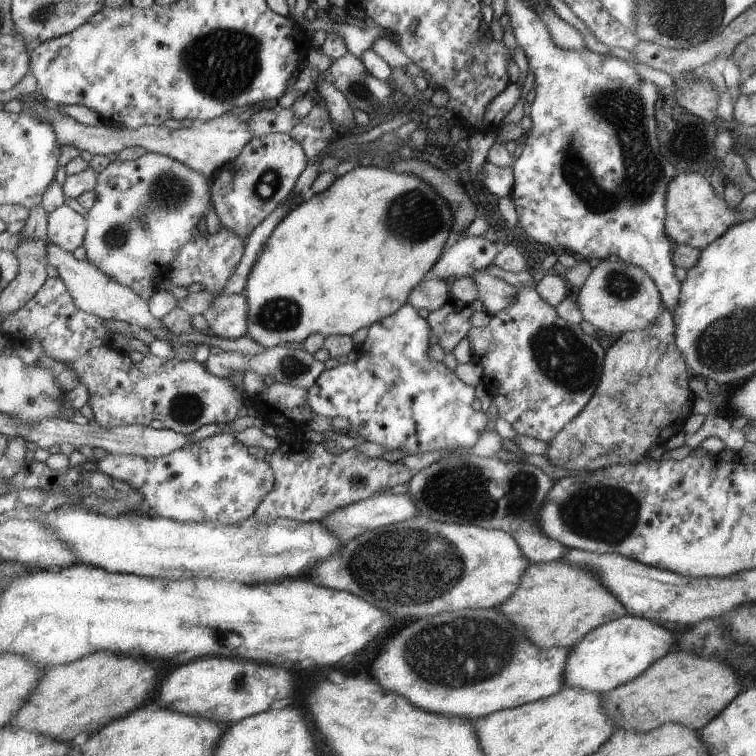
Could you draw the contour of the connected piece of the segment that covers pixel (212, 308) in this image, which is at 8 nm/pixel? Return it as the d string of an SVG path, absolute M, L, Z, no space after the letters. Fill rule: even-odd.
M242 293L218 296L204 312L206 334L223 339L244 337L248 326L248 304Z

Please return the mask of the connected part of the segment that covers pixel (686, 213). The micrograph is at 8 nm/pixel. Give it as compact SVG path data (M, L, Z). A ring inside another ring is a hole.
M682 172L674 176L666 194L666 232L678 245L692 246L704 250L714 240L721 238L733 226L740 224L740 206L730 206L726 200L717 195L712 188L710 178L696 172Z

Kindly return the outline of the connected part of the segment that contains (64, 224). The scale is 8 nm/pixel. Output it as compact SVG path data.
M60 206L48 216L48 242L68 253L81 248L87 231L88 219L72 210L70 206Z

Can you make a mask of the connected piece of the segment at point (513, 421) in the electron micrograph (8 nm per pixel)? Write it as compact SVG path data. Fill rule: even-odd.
M544 271L533 274L532 282L534 282L534 284L516 288L516 300L514 300L510 306L492 315L490 324L488 324L486 328L471 330L467 336L470 338L470 346L472 346L473 350L472 361L482 366L484 388L486 388L486 392L490 394L492 400L498 407L497 418L504 419L508 422L518 435L525 435L526 437L540 440L543 445L545 445L554 440L573 419L577 419L577 416L581 415L581 412L585 409L586 404L589 404L590 400L596 395L598 384L601 383L600 374L602 374L602 360L605 359L604 348L598 346L598 342L596 342L592 336L585 334L580 326L574 326L574 324L563 320L558 316L557 308L550 305L549 302L544 300L541 294L537 292L536 283L542 276L544 276Z

